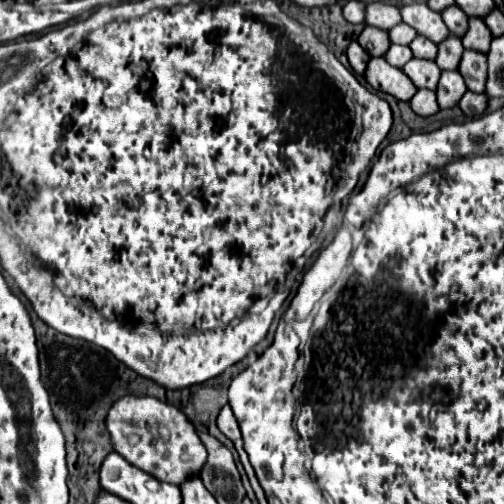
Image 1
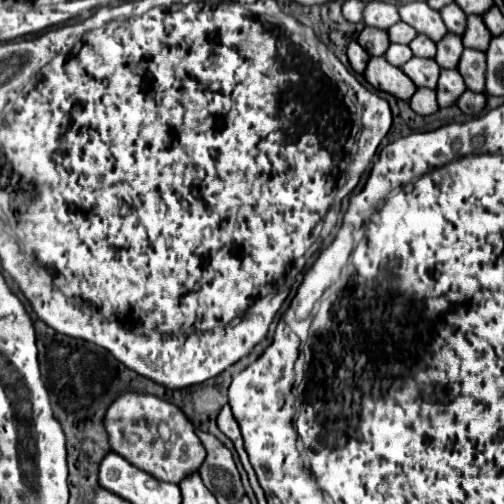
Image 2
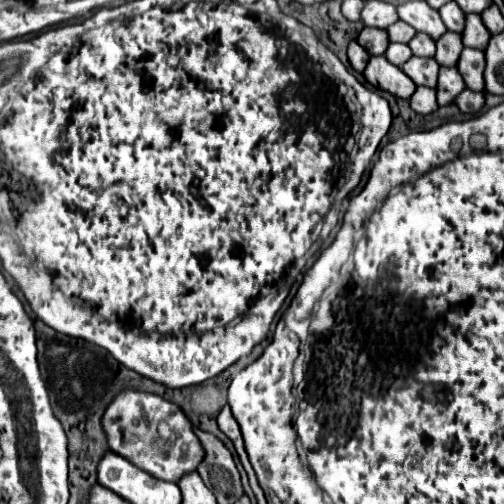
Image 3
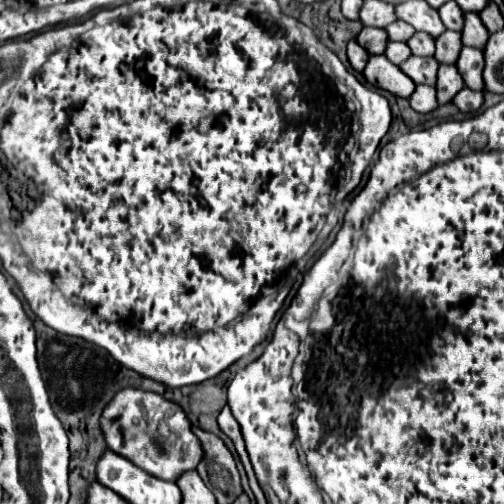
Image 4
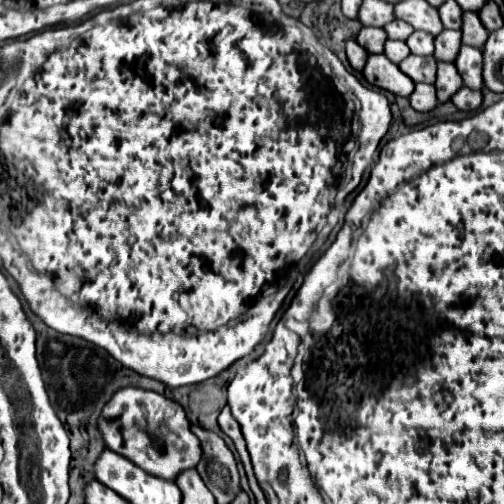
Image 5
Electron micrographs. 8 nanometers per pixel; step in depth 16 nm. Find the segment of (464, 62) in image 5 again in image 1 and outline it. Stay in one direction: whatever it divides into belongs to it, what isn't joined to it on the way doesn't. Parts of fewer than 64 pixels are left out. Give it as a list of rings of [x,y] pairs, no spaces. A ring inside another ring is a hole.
[[[464,50],[458,72],[462,74],[468,90],[484,92],[486,84],[486,54],[476,50]]]

